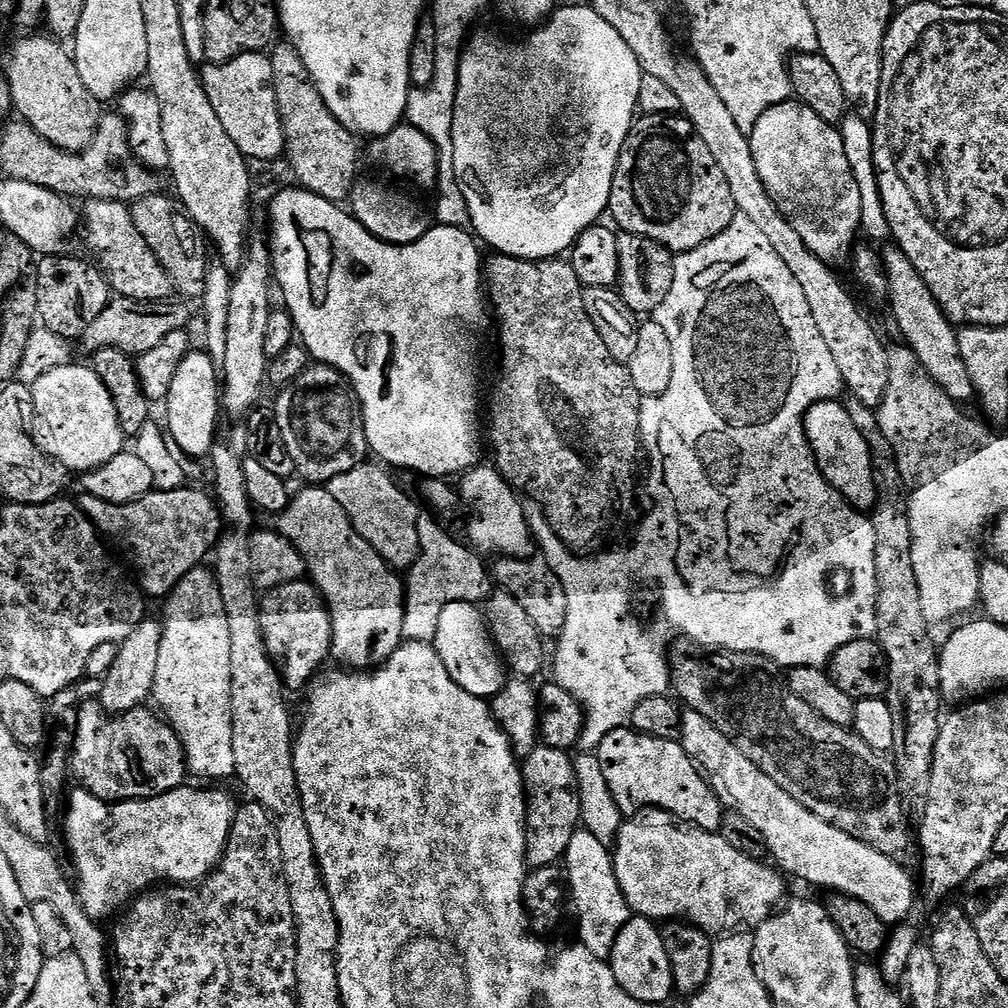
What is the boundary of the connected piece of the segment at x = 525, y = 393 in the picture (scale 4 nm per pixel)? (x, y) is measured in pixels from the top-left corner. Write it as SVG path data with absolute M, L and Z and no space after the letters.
M492 254L492 257L487 257L486 263L482 268L483 275L486 277L486 296L490 301L491 307L494 309L494 316L500 319L500 381L496 384L496 389L492 392L492 405L487 405L486 408L486 440L492 443L492 456L494 461L494 467L513 489L519 490L521 493L529 492L538 503L544 507L544 516L548 519L548 524L553 528L555 539L561 540L568 548L572 549L577 554L587 553L587 548L592 548L595 544L600 544L607 538L611 532L616 532L628 519L632 516L632 511L636 508L636 471L640 468L640 448L642 452L642 439L640 437L640 405L642 397L640 391L634 386L634 378L630 378L628 373L627 363L620 363L611 356L610 350L607 349L607 344L603 340L603 334L599 327L596 328L596 324L592 321L592 316L588 313L588 304L584 301L584 295L586 295L586 289L583 284L580 283L578 274L572 269L571 263L564 258L553 258L551 260L523 260L522 258L514 258L513 256L501 256L499 254Z

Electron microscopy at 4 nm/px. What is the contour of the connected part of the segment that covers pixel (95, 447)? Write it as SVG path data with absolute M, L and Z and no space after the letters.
M73 362L50 370L31 386L31 390L31 407L36 407L48 431L47 447L69 473L92 472L125 451L126 437L120 423L120 411L116 409L116 401L109 394L108 387L91 366L84 365L83 368L79 362Z

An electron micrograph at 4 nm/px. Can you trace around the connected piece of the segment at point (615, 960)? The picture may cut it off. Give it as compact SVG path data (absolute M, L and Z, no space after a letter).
M631 918L625 922L614 942L610 963L618 986L622 986L626 994L638 998L638 1002L656 1006L666 1003L671 996L674 996L670 958L666 954L661 929L653 921Z

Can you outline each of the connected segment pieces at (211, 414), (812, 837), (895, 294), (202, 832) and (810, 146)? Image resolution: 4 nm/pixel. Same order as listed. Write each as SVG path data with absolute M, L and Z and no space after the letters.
M190 350L174 374L174 383L166 401L168 424L166 432L171 443L188 456L204 456L217 447L216 423L222 419L222 376L207 351Z
M688 710L683 713L683 718L680 740L686 754L696 761L725 809L742 814L742 818L766 838L771 859L781 873L797 876L816 888L832 888L828 890L858 898L858 902L866 902L866 906L870 906L870 910L889 926L899 925L910 918L916 894L912 878L903 865L886 858L886 854L878 854L878 850L866 846L866 842L858 842L858 838L818 818L818 814L810 814L802 802L790 798L774 778L750 762L731 738L702 714Z
M897 248L883 251L882 259L884 261L884 272L887 274L888 288L888 306L892 308L894 320L902 334L901 339L915 352L915 356L922 362L924 369L940 389L958 404L963 404L966 400L972 400L975 397L973 383L970 382L969 370L962 360L962 354L959 353L957 329L950 319L938 306L936 299L930 294L929 288L922 281L921 275L914 269L913 263L906 258L903 251Z
M76 786L68 800L68 817L64 820L64 836L72 851L72 864L80 877L74 880L80 904L94 921L104 922L107 916L131 905L137 896L157 886L192 886L216 869L224 856L228 835L236 817L237 805L224 792L211 792L211 787L181 786L172 792L149 800L109 802L99 800L84 787Z
M789 98L767 108L750 125L750 139L754 166L758 166L758 178L762 178L766 194L770 194L774 206L778 206L792 228L798 230L798 238L806 242L808 249L823 264L837 266L843 260L845 263L857 243L856 232L858 236L861 231L862 194L858 194L858 182L854 178L854 170L850 170L850 161L846 159L846 146L839 127L826 123L820 115L799 100Z

